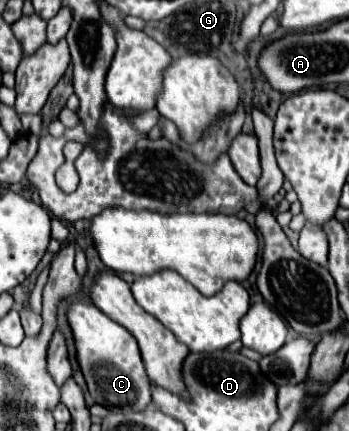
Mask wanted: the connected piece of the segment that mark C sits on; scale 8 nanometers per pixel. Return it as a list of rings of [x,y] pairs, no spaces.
[[[87,302],[67,308],[67,322],[75,338],[75,358],[87,382],[91,398],[111,412],[137,412],[151,404],[149,380],[141,362],[137,340],[121,324]]]

